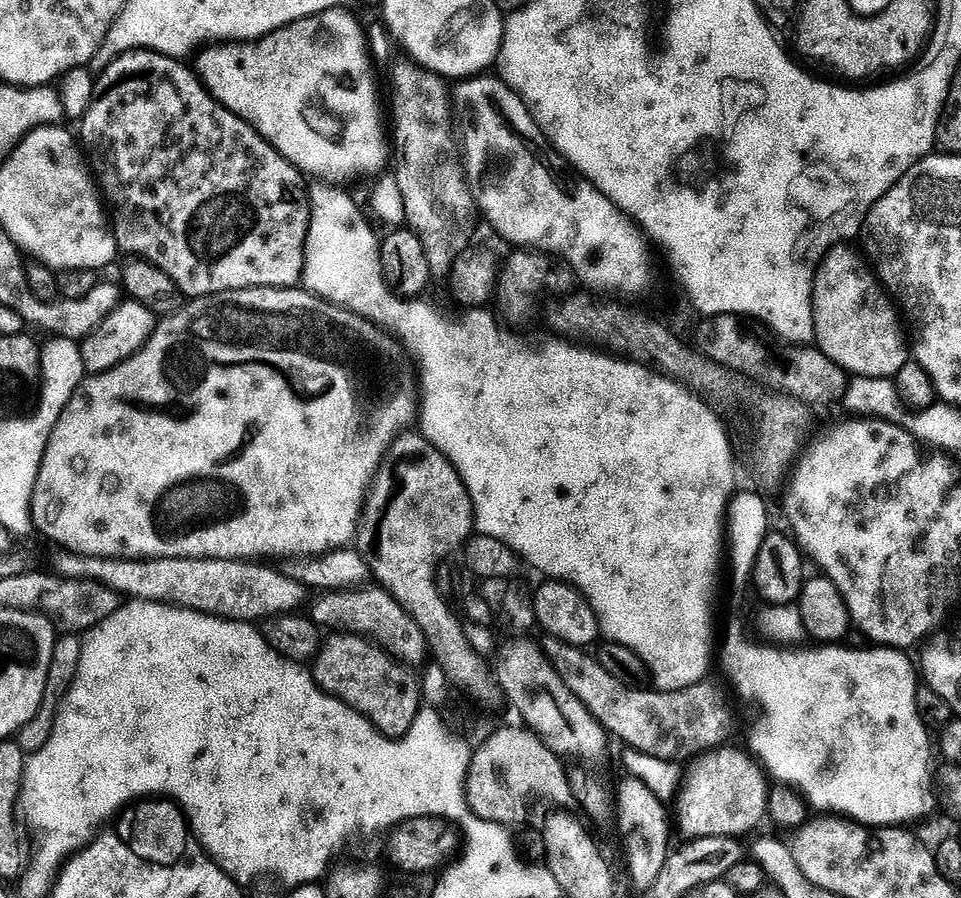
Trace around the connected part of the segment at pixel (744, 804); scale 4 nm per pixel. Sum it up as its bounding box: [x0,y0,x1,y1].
[680,746,770,839]

